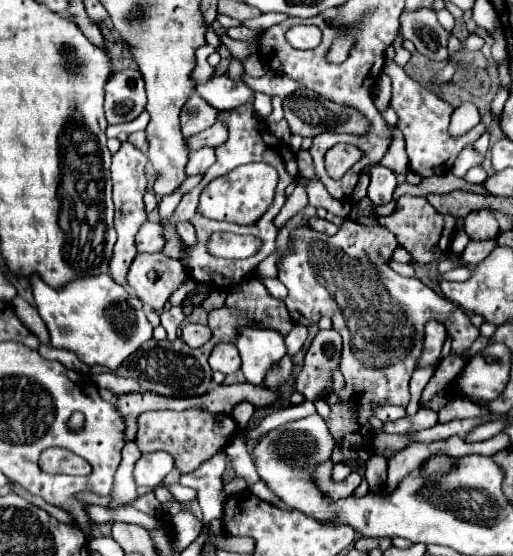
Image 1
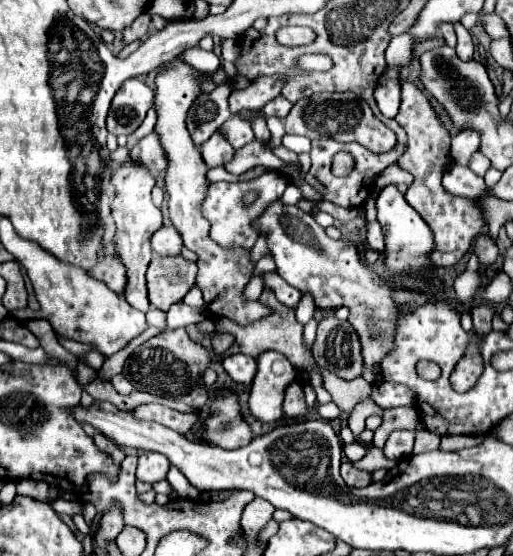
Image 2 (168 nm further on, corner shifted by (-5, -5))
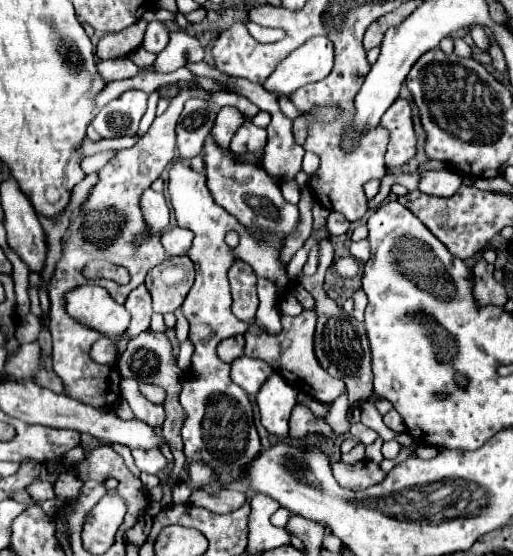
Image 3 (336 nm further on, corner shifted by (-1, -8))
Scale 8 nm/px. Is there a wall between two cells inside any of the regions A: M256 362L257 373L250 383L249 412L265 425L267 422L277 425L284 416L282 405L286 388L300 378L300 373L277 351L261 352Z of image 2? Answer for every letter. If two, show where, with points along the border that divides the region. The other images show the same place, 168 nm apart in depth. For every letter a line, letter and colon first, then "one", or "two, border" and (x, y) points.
A: one

